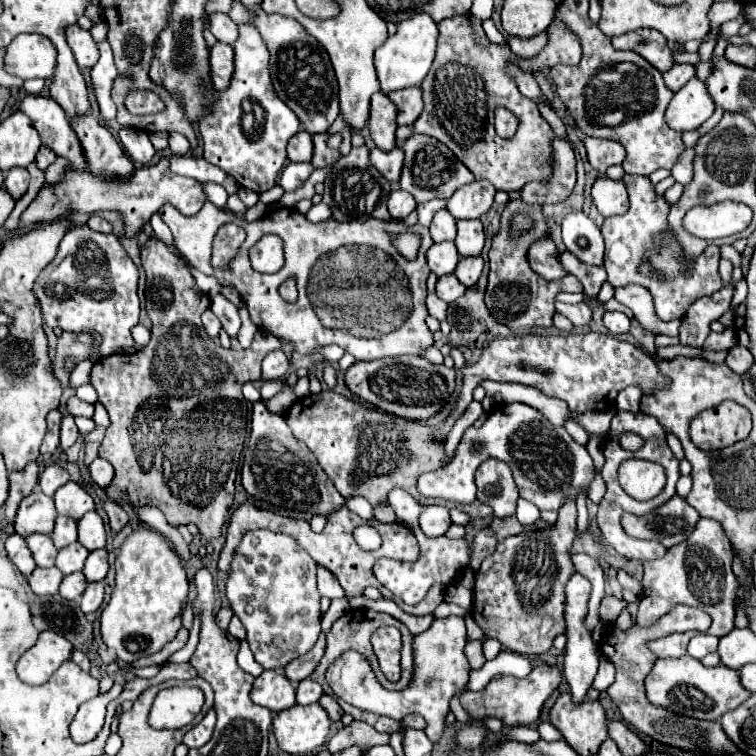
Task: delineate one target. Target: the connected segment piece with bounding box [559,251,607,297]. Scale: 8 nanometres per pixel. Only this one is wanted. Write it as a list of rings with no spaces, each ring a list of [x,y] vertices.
[[[569,251],[561,253],[559,259],[561,259],[563,267],[569,269],[569,273],[581,281],[583,293],[589,297],[595,297],[599,293],[601,285],[607,281],[607,273],[603,273],[603,267],[585,265],[583,261],[577,261],[577,257],[573,257]]]

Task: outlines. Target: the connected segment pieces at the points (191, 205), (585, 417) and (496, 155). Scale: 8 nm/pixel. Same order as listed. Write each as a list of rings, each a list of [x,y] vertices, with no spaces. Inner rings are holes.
[[[161,157],[161,161],[157,165],[151,167],[141,167],[133,173],[131,179],[123,181],[123,179],[103,179],[97,177],[93,173],[79,173],[79,171],[69,171],[65,175],[65,181],[55,185],[55,187],[43,187],[39,191],[39,195],[33,199],[33,203],[25,209],[25,213],[21,215],[19,227],[21,229],[29,229],[39,221],[51,221],[51,219],[59,219],[67,213],[87,213],[93,215],[97,211],[117,211],[121,215],[121,219],[125,221],[127,227],[127,237],[133,237],[141,225],[145,221],[149,221],[149,217],[153,213],[157,213],[157,209],[163,203],[171,203],[173,207],[177,207],[183,215],[193,215],[201,209],[205,201],[205,191],[203,191],[203,183],[195,181],[195,179],[187,179],[181,175],[175,175],[173,171],[169,171],[169,159]]]
[[[614,408],[605,411],[587,411],[583,415],[573,415],[573,417],[577,419],[577,423],[585,427],[587,433],[597,435],[597,437],[607,437],[615,412]]]
[[[461,13],[449,19],[443,19],[439,23],[439,39],[437,39],[437,55],[435,61],[425,77],[425,81],[421,83],[421,91],[423,91],[423,113],[421,117],[417,117],[417,121],[413,123],[415,133],[423,133],[423,135],[431,135],[435,139],[441,139],[455,155],[457,159],[469,167],[469,171],[475,175],[475,179],[487,179],[495,185],[497,191],[519,191],[523,189],[525,183],[529,181],[547,181],[551,175],[551,142],[556,138],[549,123],[543,119],[543,115],[539,113],[537,105],[533,101],[529,101],[527,97],[521,97],[513,77],[509,77],[505,73],[509,63],[519,65],[521,69],[535,73],[539,69],[549,69],[557,63],[565,63],[565,65],[577,65],[581,59],[581,43],[577,41],[577,35],[573,35],[567,25],[557,19],[555,23],[551,23],[551,27],[547,29],[547,45],[543,47],[543,51],[531,59],[521,59],[515,53],[511,53],[511,49],[507,45],[495,45],[487,39],[481,21],[475,15],[469,13]],[[497,107],[505,107],[509,109],[519,120],[517,132],[511,139],[501,139],[495,133],[493,127],[493,111]]]

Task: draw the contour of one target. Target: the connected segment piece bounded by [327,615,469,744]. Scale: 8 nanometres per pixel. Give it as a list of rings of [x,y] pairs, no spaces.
[[[449,615],[445,619],[435,619],[433,625],[413,637],[413,681],[403,691],[387,691],[383,689],[369,661],[357,651],[347,651],[327,669],[327,683],[331,685],[333,694],[347,703],[366,711],[375,711],[395,721],[401,721],[409,713],[423,715],[427,722],[427,735],[438,737],[432,740],[437,744],[445,727],[445,715],[449,713],[449,701],[457,689],[461,689],[469,679],[469,663],[463,655],[465,647],[465,621],[463,617]]]

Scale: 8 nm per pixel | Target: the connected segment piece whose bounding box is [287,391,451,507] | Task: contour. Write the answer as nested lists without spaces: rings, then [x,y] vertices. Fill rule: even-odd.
[[[333,391],[297,399],[287,411],[287,425],[293,435],[313,451],[315,459],[343,497],[363,495],[373,507],[395,487],[403,487],[423,503],[425,497],[415,489],[417,477],[451,463],[443,443],[429,445],[429,433],[433,433],[431,425],[389,415]]]

